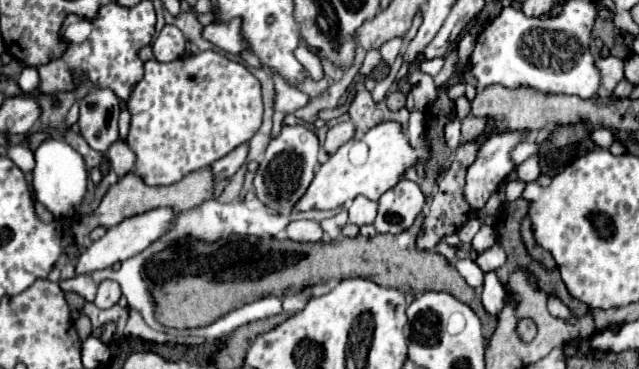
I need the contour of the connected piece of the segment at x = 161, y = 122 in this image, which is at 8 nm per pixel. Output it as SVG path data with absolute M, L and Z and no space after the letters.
M202 51L170 63L150 59L144 63L142 81L132 89L128 109L132 113L132 121L126 143L136 155L136 175L146 185L172 185L184 175L212 165L238 145L252 139L262 123L260 81L242 63L230 61L216 51Z

